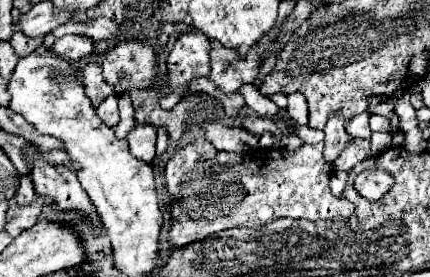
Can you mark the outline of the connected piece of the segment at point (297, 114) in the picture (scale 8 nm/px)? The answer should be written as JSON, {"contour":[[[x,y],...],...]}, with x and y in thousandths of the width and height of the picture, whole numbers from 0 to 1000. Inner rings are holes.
{"contour":[[[679,336],[670,350],[670,415],[684,430],[688,451],[716,451],[716,386],[712,386],[712,350],[698,336]]]}

